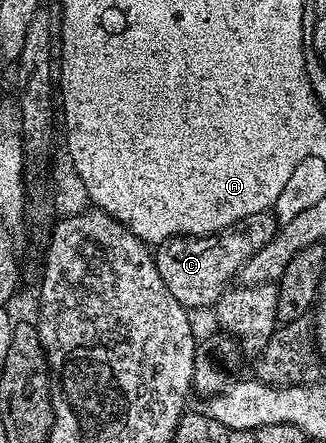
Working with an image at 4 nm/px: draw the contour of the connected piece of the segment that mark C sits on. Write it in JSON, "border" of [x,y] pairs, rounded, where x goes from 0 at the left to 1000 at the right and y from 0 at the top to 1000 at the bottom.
{"border":[[[819,476],[761,485],[712,503],[696,517],[678,517],[663,530],[617,540],[525,535],[521,542],[494,546],[479,562],[491,630],[503,630],[503,648],[515,648],[528,666],[540,666],[546,682],[574,702],[641,700],[681,673],[715,637],[706,632],[715,625],[721,632],[739,619],[748,594],[761,594],[761,585],[773,585],[773,576],[785,576],[785,567],[798,567],[810,549],[837,540],[850,517],[837,479]]]}

